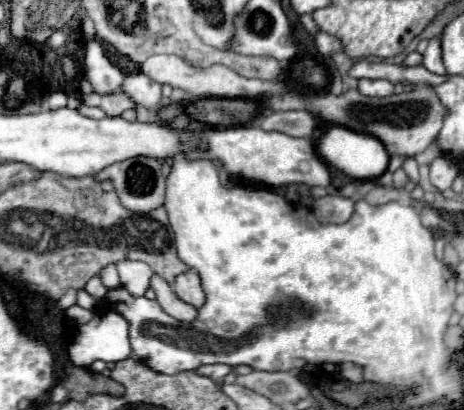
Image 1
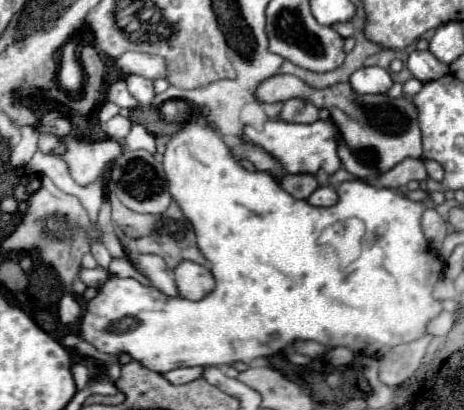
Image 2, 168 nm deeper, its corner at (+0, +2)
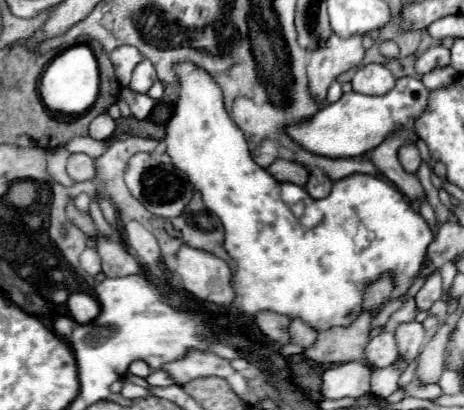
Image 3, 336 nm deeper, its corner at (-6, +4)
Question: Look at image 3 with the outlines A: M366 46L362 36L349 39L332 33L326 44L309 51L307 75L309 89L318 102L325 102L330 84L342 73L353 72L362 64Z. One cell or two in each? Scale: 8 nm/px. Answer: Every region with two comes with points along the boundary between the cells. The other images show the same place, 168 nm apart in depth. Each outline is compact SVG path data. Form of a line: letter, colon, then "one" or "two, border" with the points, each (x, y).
A: one

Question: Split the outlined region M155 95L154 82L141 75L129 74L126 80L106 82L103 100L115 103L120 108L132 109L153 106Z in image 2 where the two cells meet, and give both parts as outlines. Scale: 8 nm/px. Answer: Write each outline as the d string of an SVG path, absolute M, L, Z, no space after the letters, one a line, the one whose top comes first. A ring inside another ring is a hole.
M129 74L125 81L130 95L138 101L139 106L153 106L156 95L154 82L136 74Z
M122 79L106 82L103 100L115 103L120 108L132 109L139 106L138 101L130 95L126 81Z

